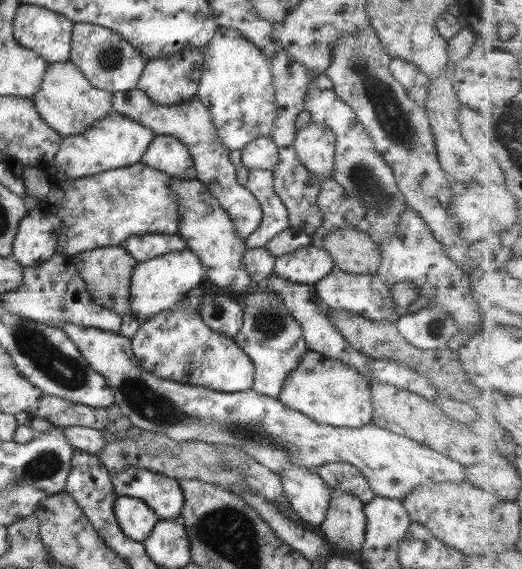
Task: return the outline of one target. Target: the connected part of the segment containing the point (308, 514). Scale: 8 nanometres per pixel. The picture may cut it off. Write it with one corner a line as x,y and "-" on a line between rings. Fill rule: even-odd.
288,465
279,473
283,493
307,528
320,527
331,500
330,487
311,469

